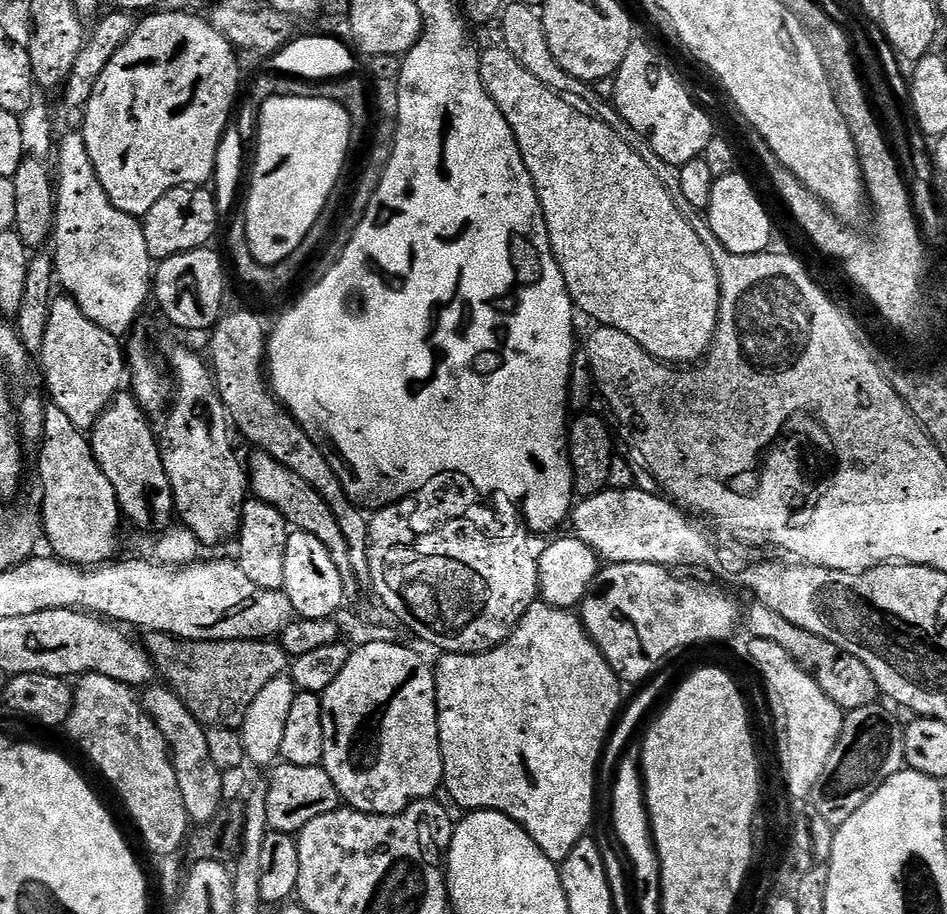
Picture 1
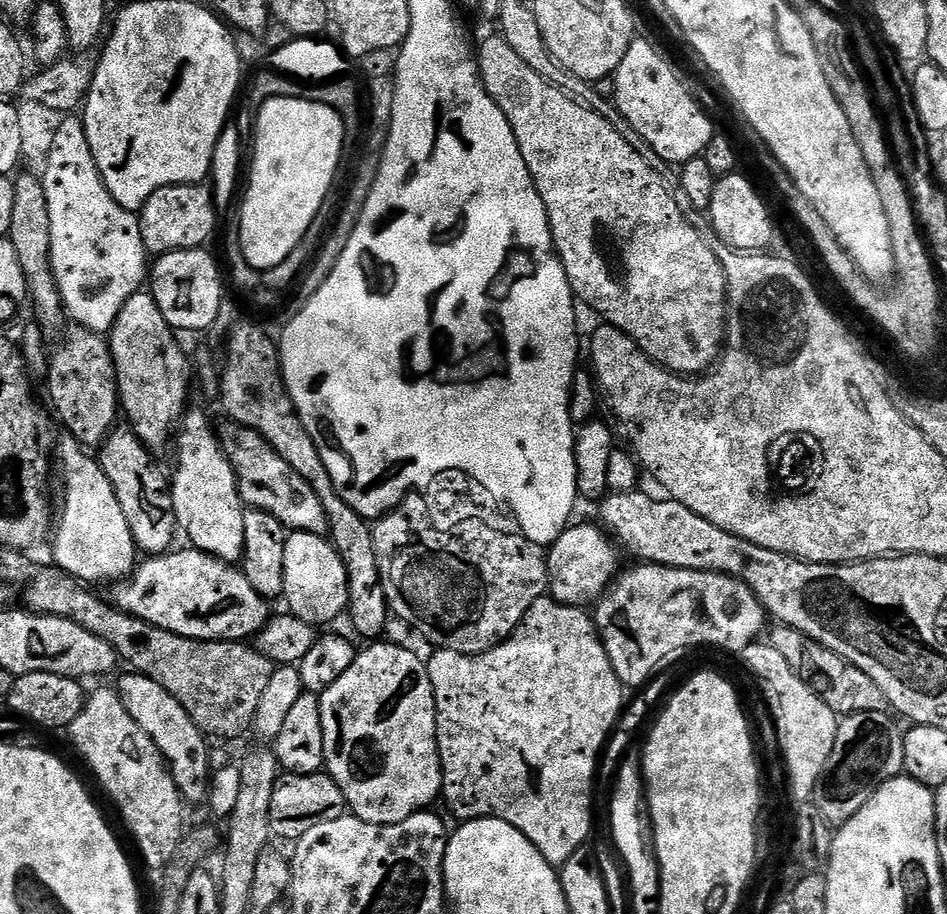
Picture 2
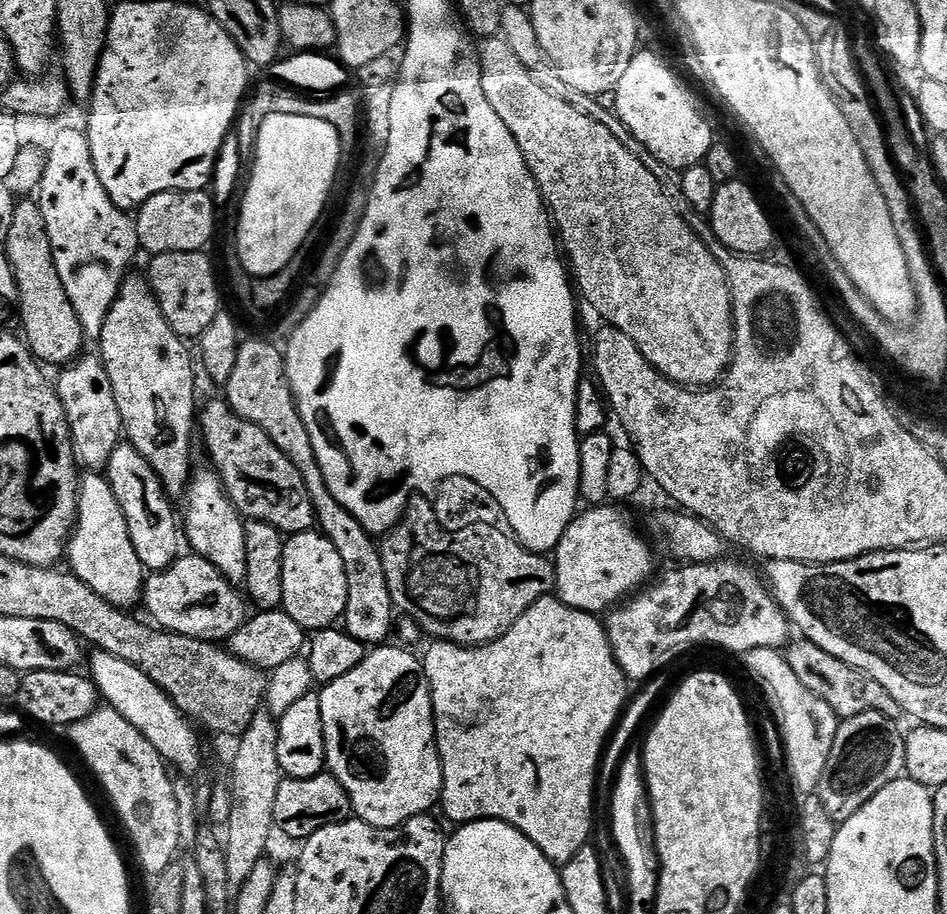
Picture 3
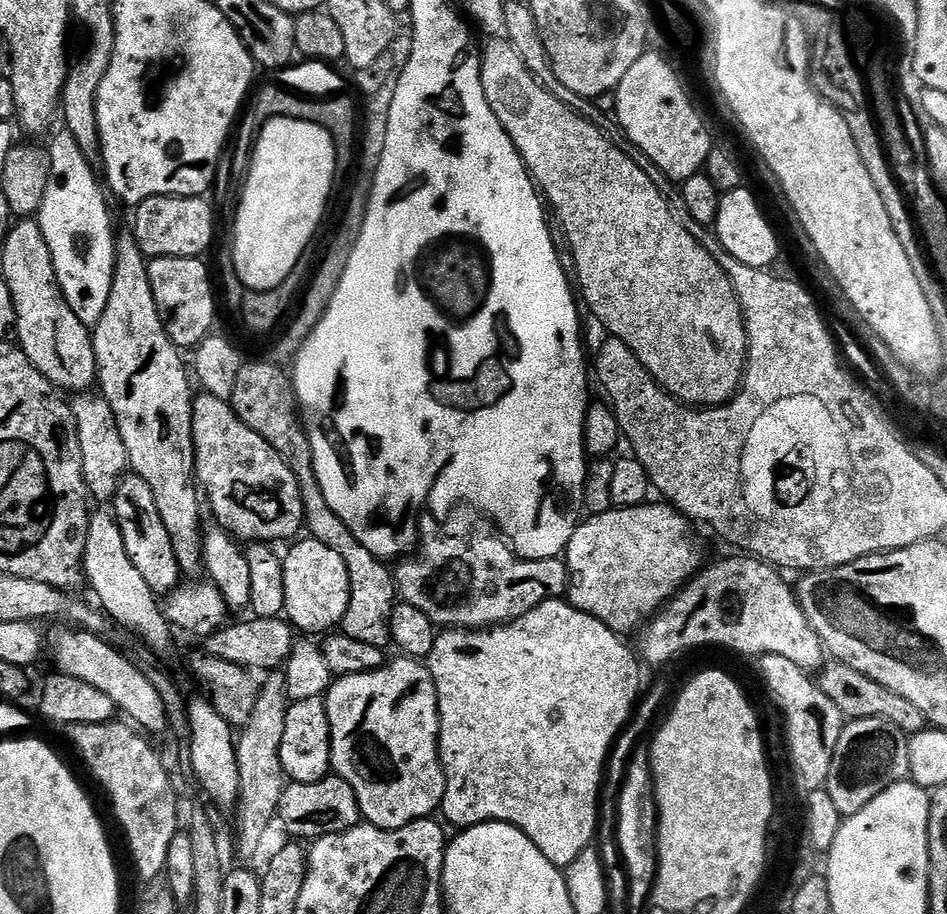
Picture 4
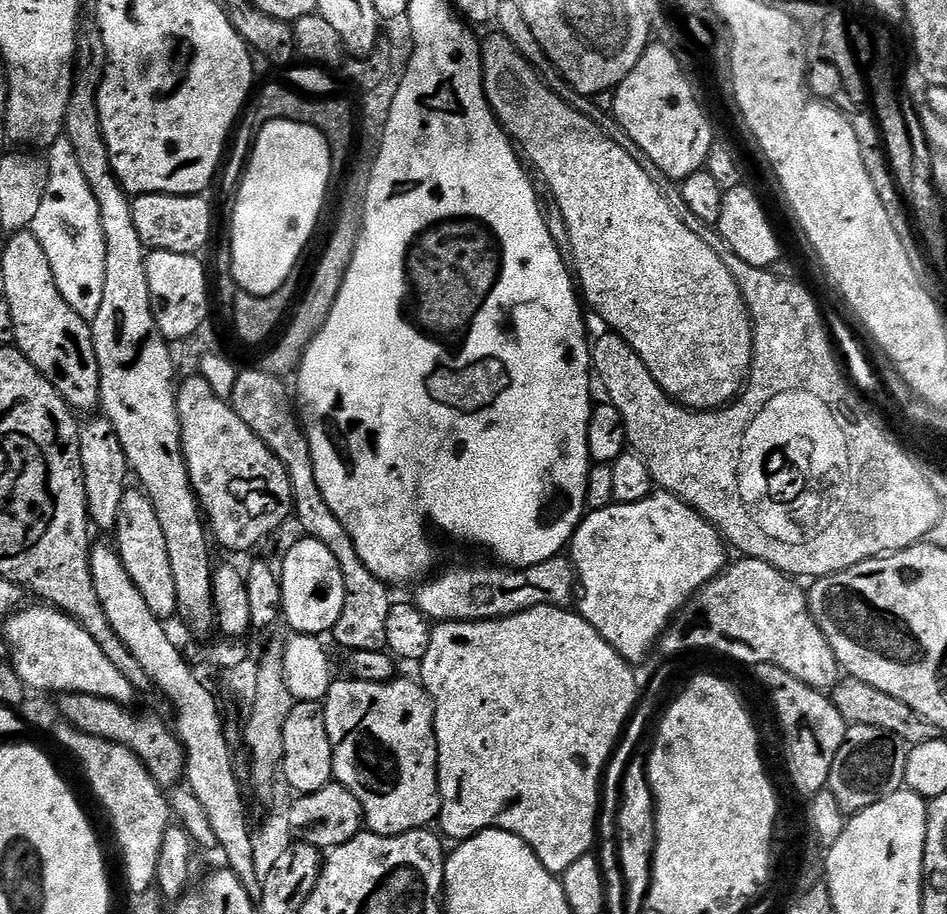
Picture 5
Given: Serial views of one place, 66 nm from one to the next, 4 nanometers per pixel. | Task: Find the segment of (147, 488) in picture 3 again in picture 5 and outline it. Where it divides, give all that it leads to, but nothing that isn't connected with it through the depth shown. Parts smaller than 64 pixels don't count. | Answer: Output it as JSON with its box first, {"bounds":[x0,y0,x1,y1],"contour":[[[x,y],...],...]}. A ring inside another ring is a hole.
{"bounds":[114,490,178,618],"contour":[[[125,490],[122,494],[122,506],[118,506],[118,522],[114,529],[114,547],[120,554],[126,574],[134,578],[134,586],[142,594],[146,606],[154,610],[161,618],[175,617],[178,612],[178,593],[174,590],[174,573],[170,571],[170,554],[166,551],[166,534],[158,523],[158,514],[143,490]]]}

